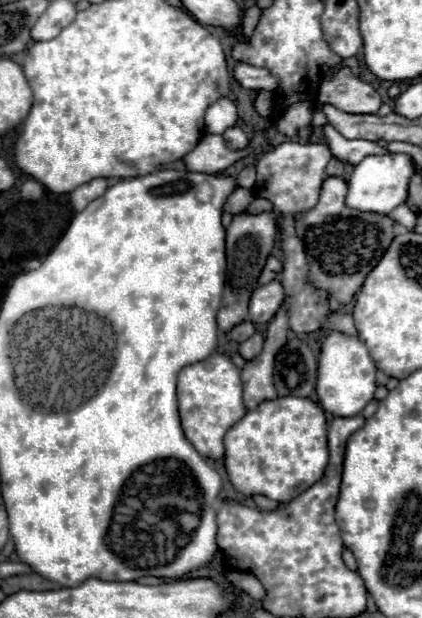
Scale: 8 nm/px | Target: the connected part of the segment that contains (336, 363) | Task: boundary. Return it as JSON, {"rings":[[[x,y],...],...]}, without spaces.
{"rings":[[[329,331],[321,343],[319,353],[319,377],[317,377],[317,397],[321,407],[335,417],[353,417],[363,411],[363,407],[373,399],[377,367],[369,355],[367,345],[357,335],[347,335],[341,331]]]}

